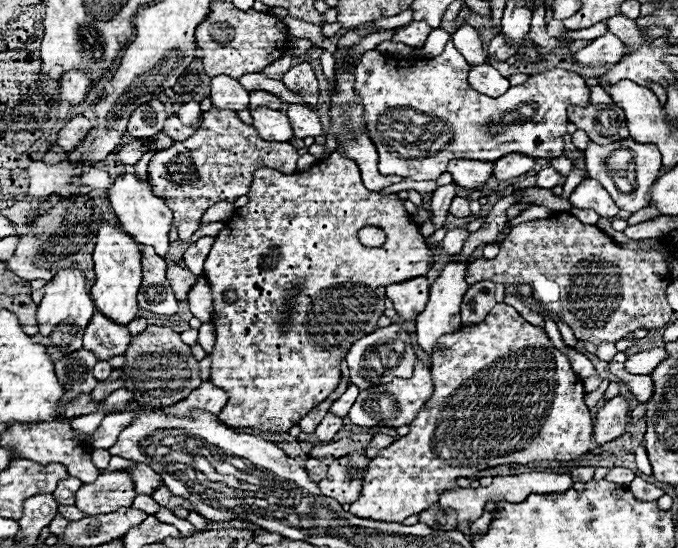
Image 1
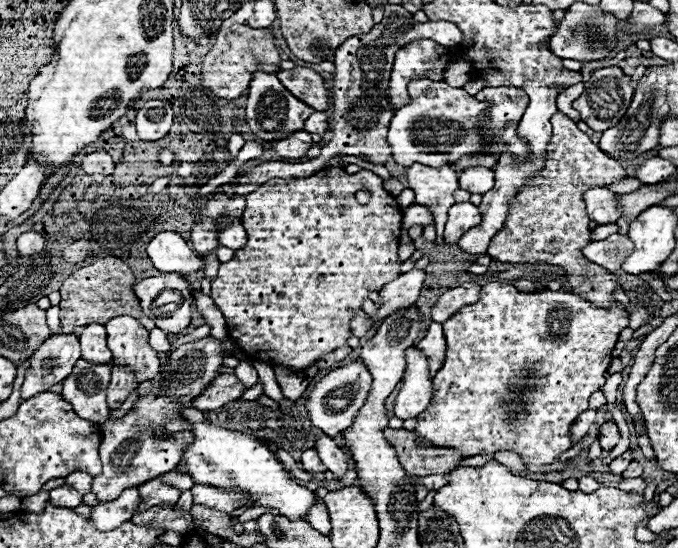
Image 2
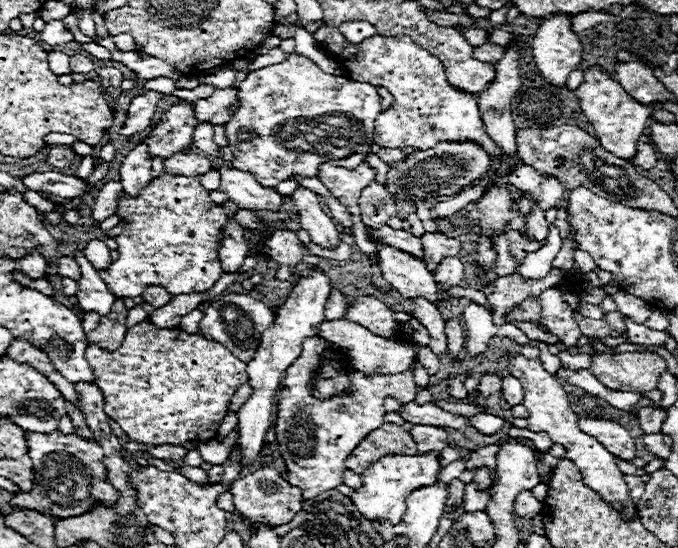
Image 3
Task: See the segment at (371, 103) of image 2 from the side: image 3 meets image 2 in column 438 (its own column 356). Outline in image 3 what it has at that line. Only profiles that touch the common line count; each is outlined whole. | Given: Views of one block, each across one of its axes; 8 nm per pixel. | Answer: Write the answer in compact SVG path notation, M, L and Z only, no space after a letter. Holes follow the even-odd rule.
M344 22L342 24L342 36L352 44L362 42L374 34L376 34L376 28L368 22Z

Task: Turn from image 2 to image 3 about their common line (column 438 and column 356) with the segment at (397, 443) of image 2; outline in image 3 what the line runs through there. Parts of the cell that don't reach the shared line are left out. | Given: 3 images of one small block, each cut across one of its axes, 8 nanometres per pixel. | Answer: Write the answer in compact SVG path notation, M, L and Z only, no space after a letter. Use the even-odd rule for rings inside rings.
M384 424L376 432L370 432L348 456L346 468L350 468L356 474L362 474L364 468L372 462L376 462L380 456L386 454L418 454L416 442L412 440L410 432L404 430L404 426L396 424Z

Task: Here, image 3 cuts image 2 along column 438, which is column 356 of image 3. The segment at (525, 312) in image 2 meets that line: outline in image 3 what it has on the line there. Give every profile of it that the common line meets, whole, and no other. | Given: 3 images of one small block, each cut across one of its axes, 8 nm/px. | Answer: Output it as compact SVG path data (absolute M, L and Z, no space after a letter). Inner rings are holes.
M310 336L304 340L302 344L302 354L300 358L296 358L296 362L292 364L292 368L288 368L284 380L282 380L282 388L276 394L276 438L278 438L278 446L280 446L280 454L286 462L288 468L288 482L292 482L294 486L298 486L304 492L304 500L312 500L316 498L320 492L332 490L338 484L342 484L342 472L344 472L344 462L346 458L352 454L352 450L356 448L356 444L360 444L360 440L364 440L364 436L368 436L368 432L380 428L384 424L384 400L396 398L400 402L412 402L416 398L416 384L414 384L414 370L408 368L402 374L372 374L366 376L364 372L352 370L348 366L348 378L352 382L352 390L348 394L342 396L332 396L328 400L318 400L312 396L312 384L316 380L316 374L322 366L322 360L326 354L336 354L340 358L344 358L348 362L348 356L332 342L320 338L320 336Z

